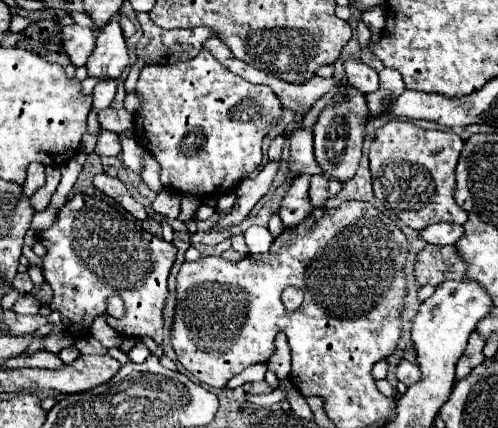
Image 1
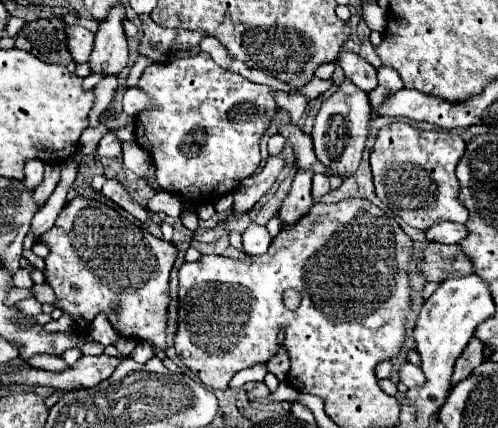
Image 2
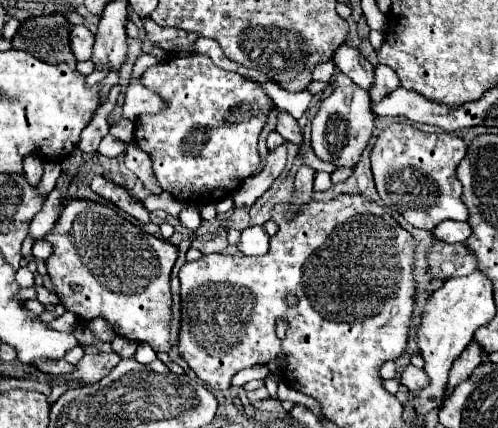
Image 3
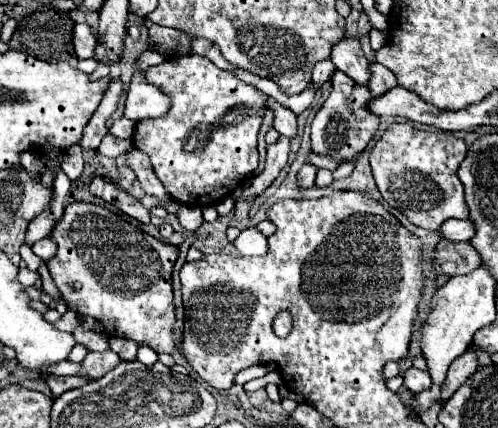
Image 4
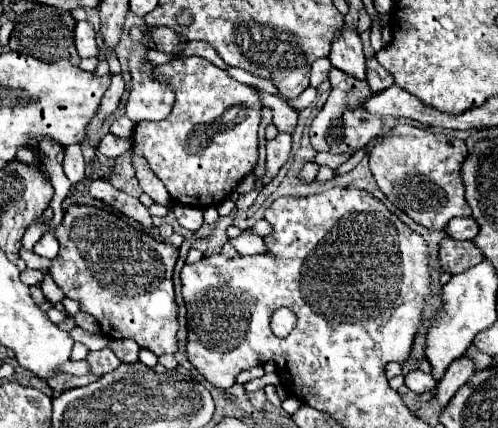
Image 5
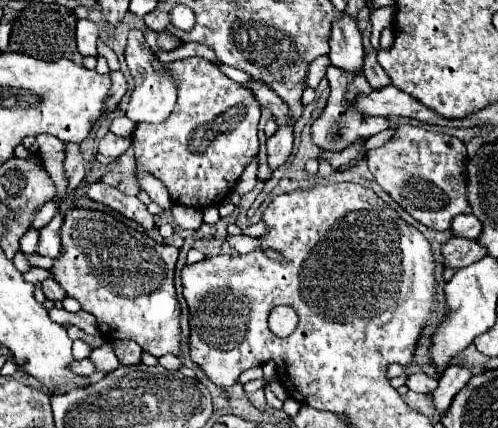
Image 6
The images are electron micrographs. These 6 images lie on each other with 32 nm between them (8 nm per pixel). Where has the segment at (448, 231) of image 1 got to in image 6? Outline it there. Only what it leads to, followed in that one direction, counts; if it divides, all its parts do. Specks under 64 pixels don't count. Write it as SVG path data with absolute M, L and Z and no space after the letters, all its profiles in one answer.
M460 214L452 222L452 232L456 236L466 238L478 238L482 234L482 222L474 214Z

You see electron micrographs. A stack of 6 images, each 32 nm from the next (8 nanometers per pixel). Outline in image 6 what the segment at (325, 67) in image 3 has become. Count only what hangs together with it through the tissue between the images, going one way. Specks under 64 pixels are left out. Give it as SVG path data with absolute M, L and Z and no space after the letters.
M328 56L316 58L316 60L310 64L310 70L308 70L308 76L306 76L306 86L316 88L316 86L320 84L320 80L324 78L328 64L330 64L330 58L328 58Z

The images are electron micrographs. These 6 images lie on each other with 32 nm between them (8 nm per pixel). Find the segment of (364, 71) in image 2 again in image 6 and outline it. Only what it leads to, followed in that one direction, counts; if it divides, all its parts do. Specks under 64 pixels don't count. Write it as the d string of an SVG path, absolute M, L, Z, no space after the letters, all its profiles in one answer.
M342 12L338 20L332 24L330 34L330 62L348 72L362 72L364 48L362 34L358 28L358 20L348 12Z

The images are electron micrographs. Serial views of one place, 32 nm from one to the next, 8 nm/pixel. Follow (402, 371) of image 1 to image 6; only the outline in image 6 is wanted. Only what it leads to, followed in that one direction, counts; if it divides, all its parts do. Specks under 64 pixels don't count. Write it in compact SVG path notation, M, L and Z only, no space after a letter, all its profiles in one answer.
M418 372L418 374L408 376L406 386L408 386L412 392L418 392L418 394L432 394L432 392L436 390L436 386L438 386L438 380L430 378L430 376L422 374L422 372Z

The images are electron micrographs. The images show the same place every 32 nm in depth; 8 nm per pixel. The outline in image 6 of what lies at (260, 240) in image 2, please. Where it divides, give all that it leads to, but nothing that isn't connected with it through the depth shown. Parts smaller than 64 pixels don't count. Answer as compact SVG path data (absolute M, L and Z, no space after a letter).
M238 234L238 236L226 236L226 240L228 240L228 244L234 246L240 254L248 254L248 252L252 252L252 250L256 248L256 244L258 244L256 238L242 236L242 234Z

